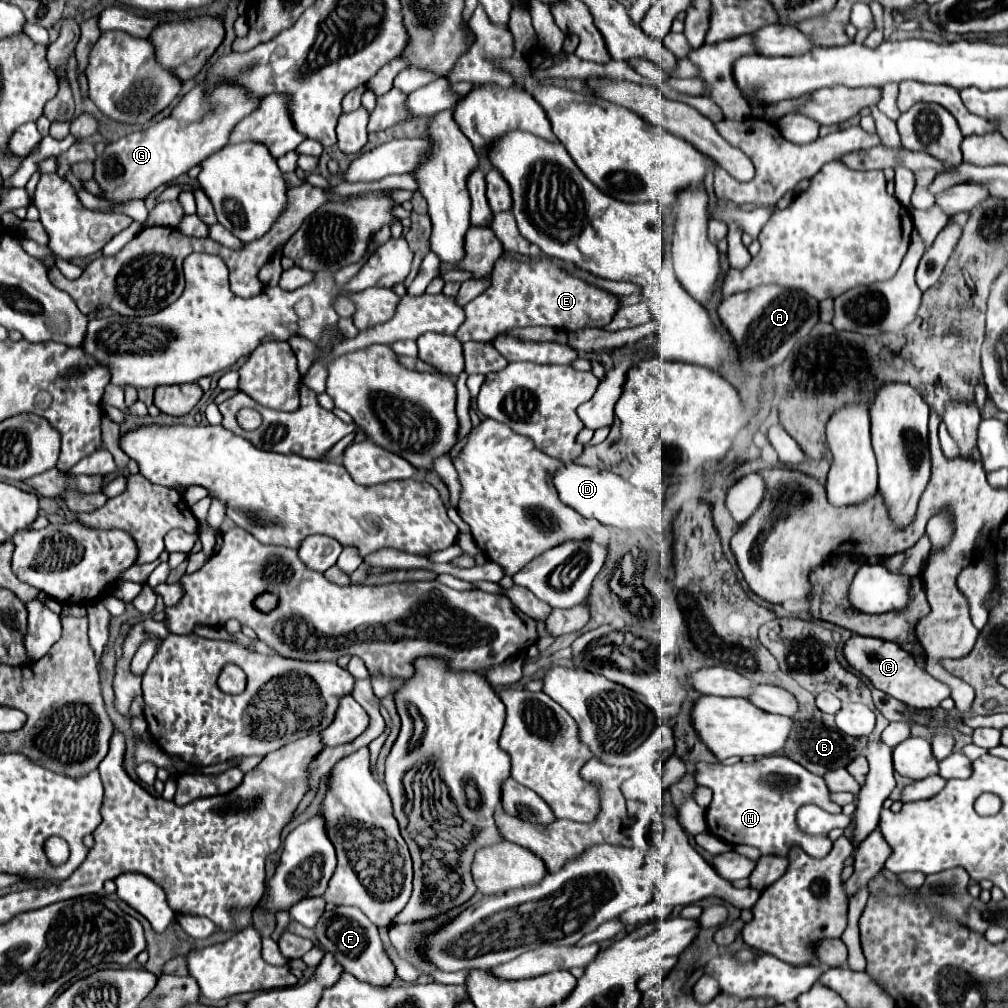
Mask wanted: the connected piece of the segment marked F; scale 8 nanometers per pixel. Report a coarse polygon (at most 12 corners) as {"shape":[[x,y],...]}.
{"shape":[[356,907],[326,911],[316,939],[374,987],[396,977],[376,925]]}

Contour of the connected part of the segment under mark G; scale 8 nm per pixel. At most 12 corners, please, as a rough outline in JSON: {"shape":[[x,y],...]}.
{"shape":[[204,83],[160,123],[104,147],[100,197],[146,199],[226,145],[258,107]]}

